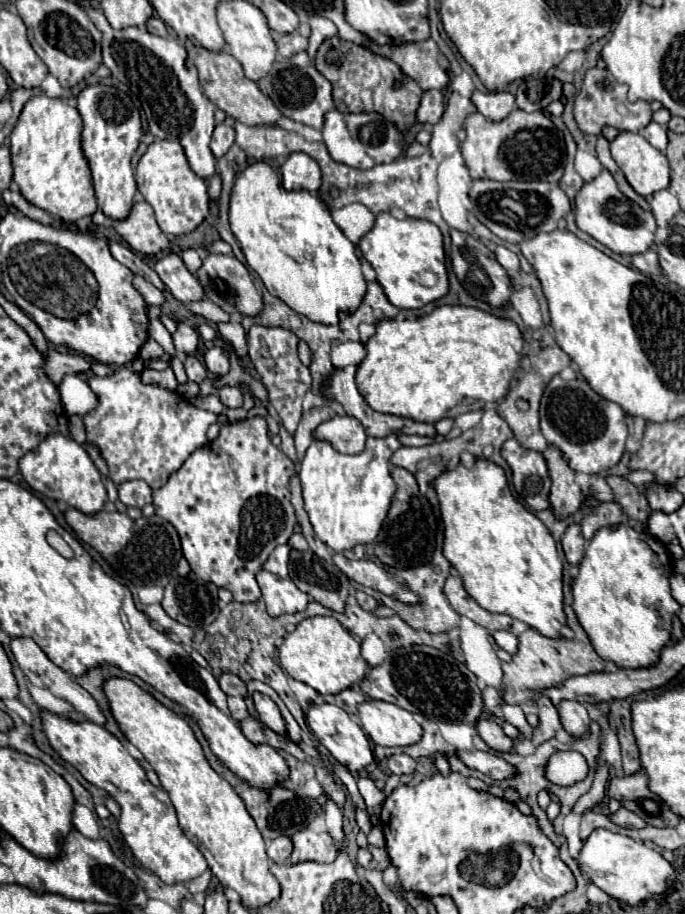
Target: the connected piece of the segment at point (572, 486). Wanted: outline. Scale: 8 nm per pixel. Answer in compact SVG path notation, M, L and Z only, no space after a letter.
M547 445L543 451L543 457L549 467L549 477L551 477L551 507L559 517L571 515L579 509L583 493L579 483L575 481L575 471L569 467L567 459L563 459L563 453L557 447Z

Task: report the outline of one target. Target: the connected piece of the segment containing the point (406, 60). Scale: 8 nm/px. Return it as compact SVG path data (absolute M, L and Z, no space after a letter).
M433 39L419 43L403 43L395 47L391 59L403 69L403 73L415 79L423 91L445 89L449 83L447 71L437 63L439 47Z

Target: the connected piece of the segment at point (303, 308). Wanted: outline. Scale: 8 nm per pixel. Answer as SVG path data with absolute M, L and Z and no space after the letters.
M253 163L237 177L229 221L249 267L259 273L269 293L283 299L293 311L311 321L335 325L363 301L365 279L355 245L339 231L315 193L281 189L281 175L267 163Z

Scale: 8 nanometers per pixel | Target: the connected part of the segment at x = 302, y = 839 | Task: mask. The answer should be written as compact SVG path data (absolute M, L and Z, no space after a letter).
M303 829L291 837L293 841L293 853L291 863L301 861L319 861L319 863L331 863L337 857L335 841L329 833L313 833L309 829Z

